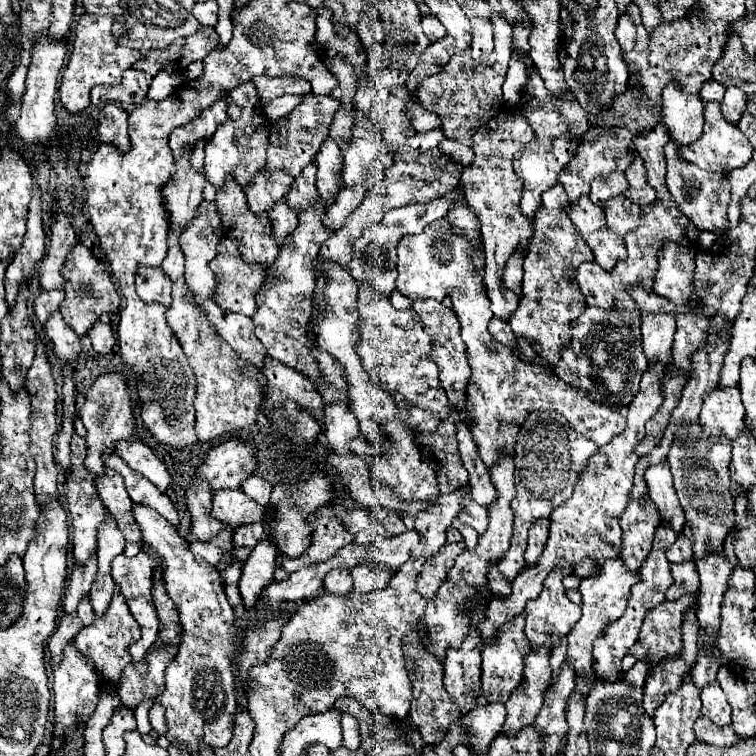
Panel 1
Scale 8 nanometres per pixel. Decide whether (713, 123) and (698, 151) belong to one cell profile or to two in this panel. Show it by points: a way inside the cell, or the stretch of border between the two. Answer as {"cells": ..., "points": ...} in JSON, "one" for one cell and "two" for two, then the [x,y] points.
{"cells":"one","points":[[704,142]]}

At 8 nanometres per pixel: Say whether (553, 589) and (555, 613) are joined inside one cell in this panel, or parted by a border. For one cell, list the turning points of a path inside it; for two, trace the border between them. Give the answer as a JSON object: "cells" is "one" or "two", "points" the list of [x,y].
{"cells":"one","points":[[553,601]]}

